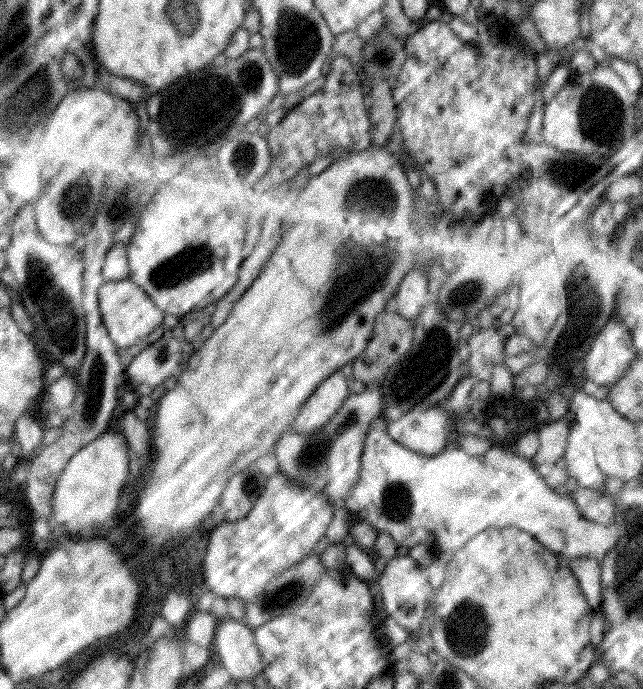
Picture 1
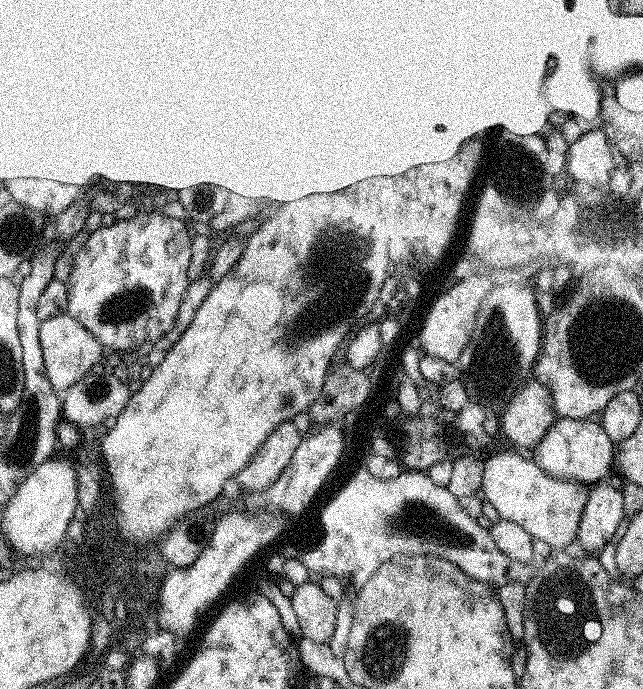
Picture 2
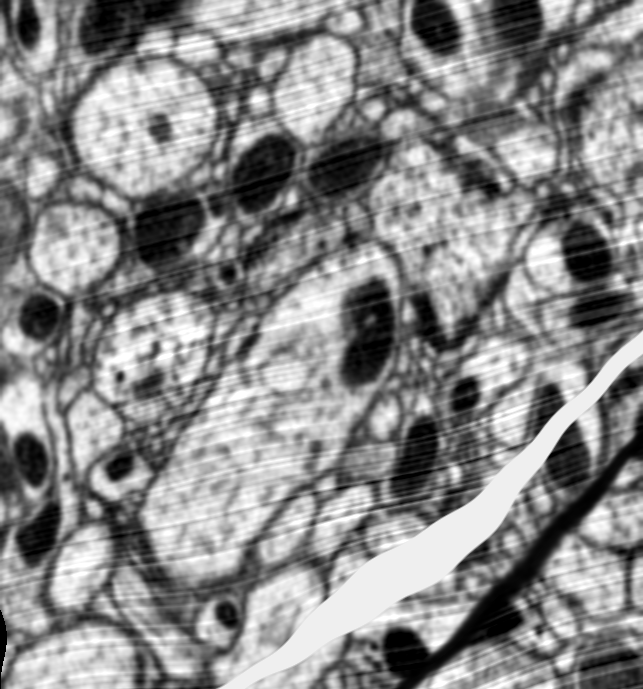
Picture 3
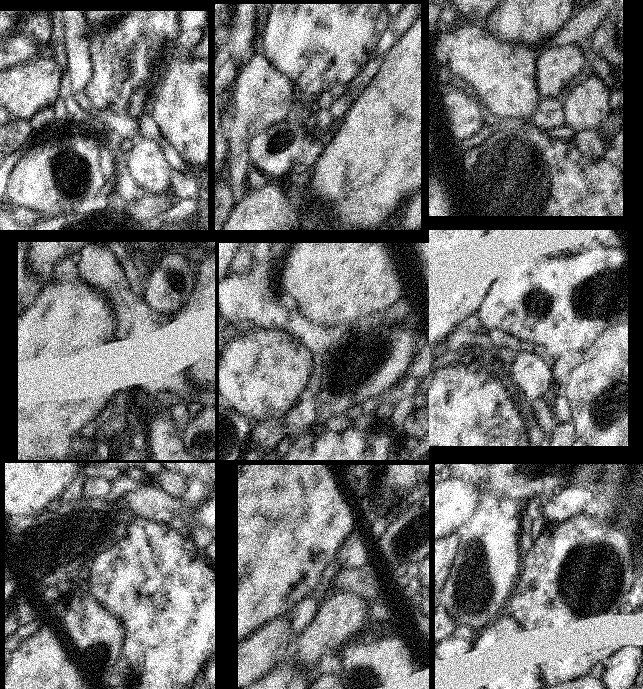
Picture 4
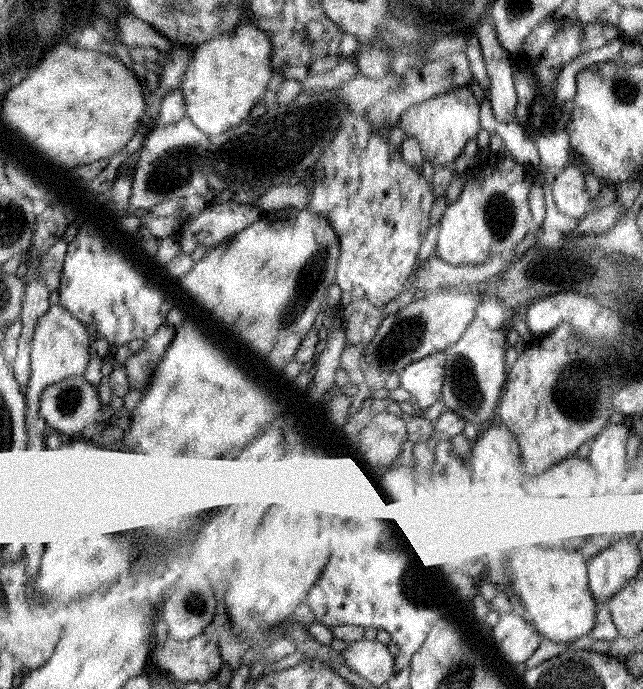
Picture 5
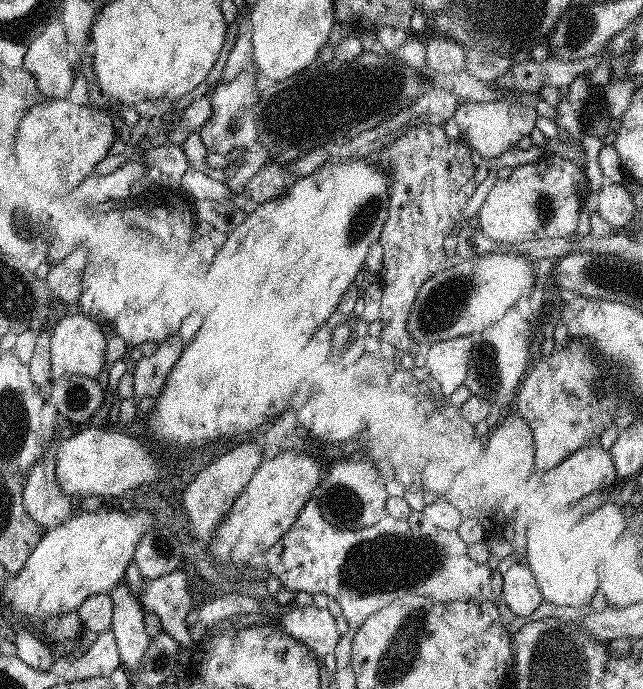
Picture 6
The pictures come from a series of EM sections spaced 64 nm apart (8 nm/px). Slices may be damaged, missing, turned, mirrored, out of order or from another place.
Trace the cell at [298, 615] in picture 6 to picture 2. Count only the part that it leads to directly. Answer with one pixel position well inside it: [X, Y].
[315, 611]

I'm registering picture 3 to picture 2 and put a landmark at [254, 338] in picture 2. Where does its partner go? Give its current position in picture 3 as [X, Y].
[276, 404]

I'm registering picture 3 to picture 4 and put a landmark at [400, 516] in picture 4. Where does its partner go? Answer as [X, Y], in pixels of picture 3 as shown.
[454, 366]

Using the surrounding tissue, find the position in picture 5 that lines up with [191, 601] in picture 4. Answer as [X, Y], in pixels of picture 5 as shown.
[395, 209]

